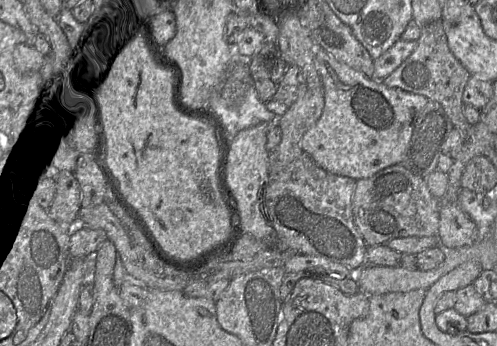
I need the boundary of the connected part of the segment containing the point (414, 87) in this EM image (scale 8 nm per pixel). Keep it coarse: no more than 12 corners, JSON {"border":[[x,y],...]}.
{"border":[[441,20],[382,82],[439,103],[466,136],[462,95],[471,74]]}

